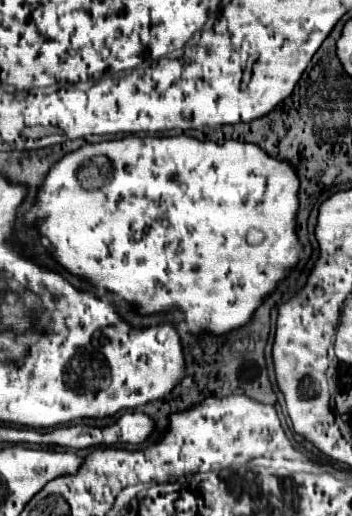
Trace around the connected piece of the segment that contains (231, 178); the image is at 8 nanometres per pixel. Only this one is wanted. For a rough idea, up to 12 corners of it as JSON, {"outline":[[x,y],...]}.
{"outline":[[252,143],[60,159],[26,225],[192,333],[298,263],[298,177]]}

